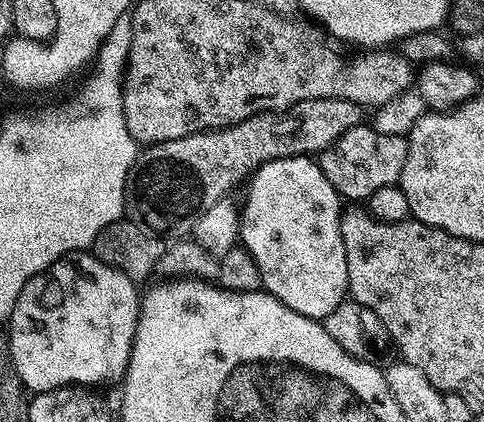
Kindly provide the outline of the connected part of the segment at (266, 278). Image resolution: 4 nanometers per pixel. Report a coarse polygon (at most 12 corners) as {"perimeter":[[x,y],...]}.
{"perimeter":[[289,156],[249,184],[262,288],[325,321],[350,287],[338,191]]}

